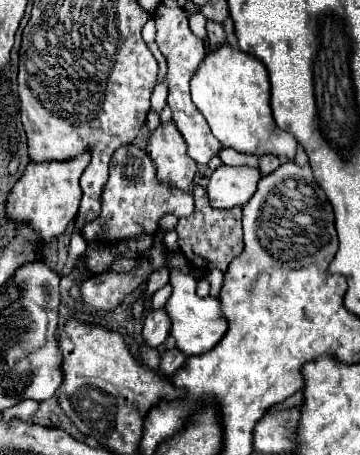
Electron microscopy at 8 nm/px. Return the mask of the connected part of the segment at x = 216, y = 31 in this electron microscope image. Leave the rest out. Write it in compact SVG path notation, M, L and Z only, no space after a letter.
M208 20L206 24L206 32L208 32L208 40L210 40L210 46L218 46L226 40L226 32L222 28L222 24L216 24L212 20Z

